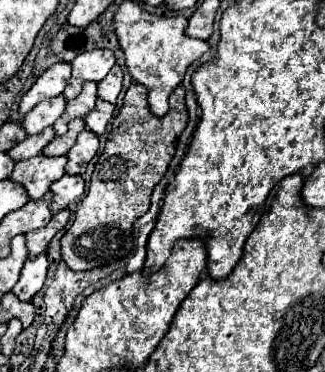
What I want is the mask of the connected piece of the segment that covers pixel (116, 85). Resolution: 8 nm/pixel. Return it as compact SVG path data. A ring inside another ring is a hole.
M115 65L109 75L97 83L99 85L99 99L107 101L107 103L117 103L117 97L121 93L121 81L123 81L123 73L121 73L121 67Z

